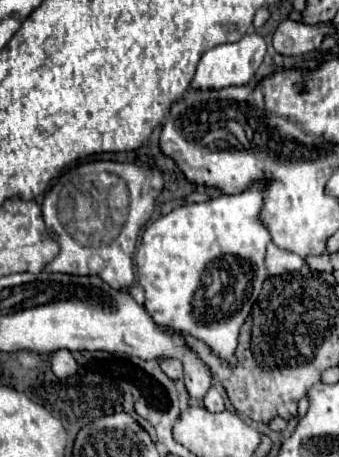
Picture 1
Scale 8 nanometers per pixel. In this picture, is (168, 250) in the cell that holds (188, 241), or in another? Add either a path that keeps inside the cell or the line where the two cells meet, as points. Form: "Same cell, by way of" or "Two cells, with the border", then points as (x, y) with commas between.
Same cell, by way of (178, 247)

